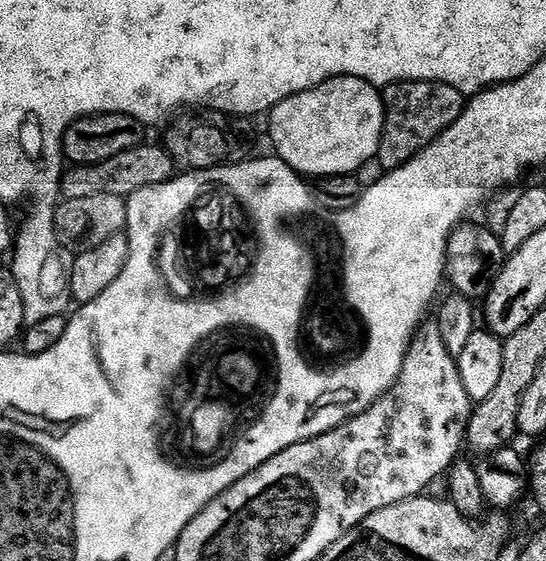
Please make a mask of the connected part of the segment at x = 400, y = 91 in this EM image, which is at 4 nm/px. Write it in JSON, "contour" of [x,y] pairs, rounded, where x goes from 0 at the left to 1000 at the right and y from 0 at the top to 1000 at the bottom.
{"contour":[[[731,143],[700,164],[703,223],[692,273],[705,301],[734,299],[777,264],[786,264],[833,214],[850,201],[852,166],[800,143]]]}

